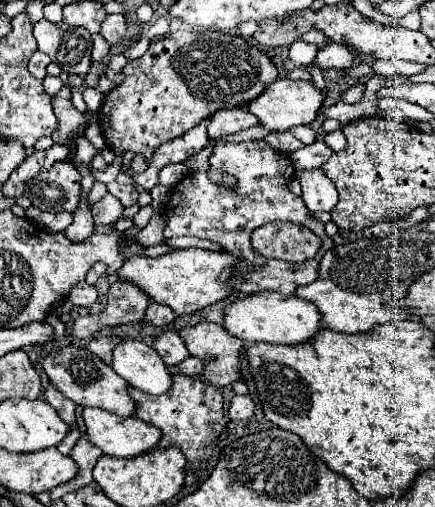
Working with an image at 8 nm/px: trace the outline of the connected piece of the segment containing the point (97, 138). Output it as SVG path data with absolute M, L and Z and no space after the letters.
M98 122L92 123L86 128L86 138L96 146L97 150L101 152L105 148L105 139L102 134L100 124Z

